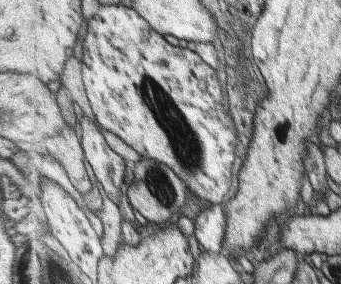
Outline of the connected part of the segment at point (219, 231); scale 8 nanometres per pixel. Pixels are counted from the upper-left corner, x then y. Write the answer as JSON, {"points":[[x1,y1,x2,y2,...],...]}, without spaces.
{"points":[[211,203,211,207,199,212,194,224,201,250,218,254,224,249,227,215,223,206]]}

